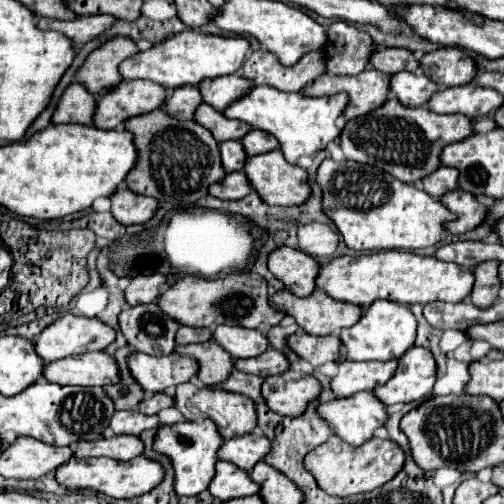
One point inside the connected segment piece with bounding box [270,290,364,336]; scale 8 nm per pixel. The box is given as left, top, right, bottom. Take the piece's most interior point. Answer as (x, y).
(318, 314)

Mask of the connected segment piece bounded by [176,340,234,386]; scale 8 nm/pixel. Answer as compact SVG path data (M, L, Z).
M214 340L180 346L176 352L180 352L182 356L190 356L190 358L198 360L198 364L200 364L198 378L206 386L222 384L234 370L232 356L228 356L224 352L224 348L218 342L214 342Z

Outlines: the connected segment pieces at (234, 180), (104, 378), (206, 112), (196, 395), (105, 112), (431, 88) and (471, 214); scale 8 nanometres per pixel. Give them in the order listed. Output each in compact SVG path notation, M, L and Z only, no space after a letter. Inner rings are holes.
M232 172L222 182L210 186L210 194L220 200L238 200L252 192L250 180L246 180L244 172Z
M88 352L46 364L44 376L54 384L108 386L120 382L116 360L106 352Z
M202 104L196 110L196 122L202 124L204 128L208 128L218 142L224 142L224 140L240 140L246 132L252 130L250 124L240 122L240 120L230 120L222 112L210 108L210 104Z
M186 382L186 384L180 384L176 388L174 398L176 398L176 408L184 414L186 420L202 422L204 418L210 418L218 426L220 434L226 440L250 434L256 428L256 422L258 422L254 402L248 396L242 396L242 394L236 394L236 392L226 392L226 390L218 390L218 388L196 388L190 382Z
M122 80L118 88L98 98L94 126L114 130L134 116L148 114L164 106L168 90L150 80Z
M398 72L390 80L390 90L404 106L426 106L430 94L442 90L442 86L426 78L424 72Z
M462 190L448 192L442 198L442 204L450 212L456 214L456 220L446 226L450 234L464 234L468 230L474 230L476 226L480 226L484 222L486 214L488 214L488 208L484 204L480 204L474 194L462 192Z

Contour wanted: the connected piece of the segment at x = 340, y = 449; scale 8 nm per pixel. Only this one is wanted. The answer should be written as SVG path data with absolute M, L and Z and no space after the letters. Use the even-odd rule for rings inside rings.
M332 438L306 456L306 468L314 474L318 486L324 492L328 492L330 496L344 498L344 496L370 492L370 490L390 482L404 468L404 460L406 460L404 450L392 440L372 438L366 444L354 448L338 438Z

